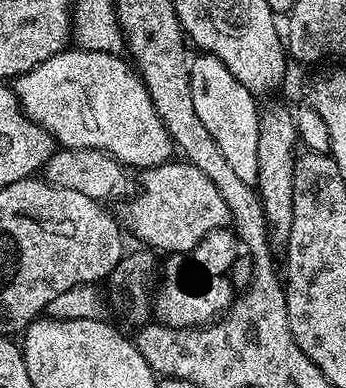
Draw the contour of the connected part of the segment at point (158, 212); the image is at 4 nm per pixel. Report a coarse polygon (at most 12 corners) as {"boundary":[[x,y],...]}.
{"boundary":[[191,162],[139,171],[123,229],[188,256],[227,227],[222,192]]}

